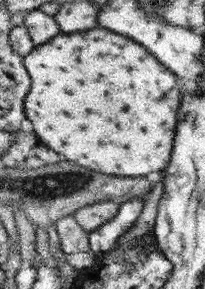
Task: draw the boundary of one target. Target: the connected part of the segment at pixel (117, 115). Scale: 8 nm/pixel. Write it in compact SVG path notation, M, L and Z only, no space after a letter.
M93 29L85 33L69 33L40 45L26 58L33 77L33 91L27 97L29 125L47 145L67 155L71 161L89 169L109 173L144 177L169 168L176 149L179 113L185 93L180 77L169 66L131 37L111 29Z

